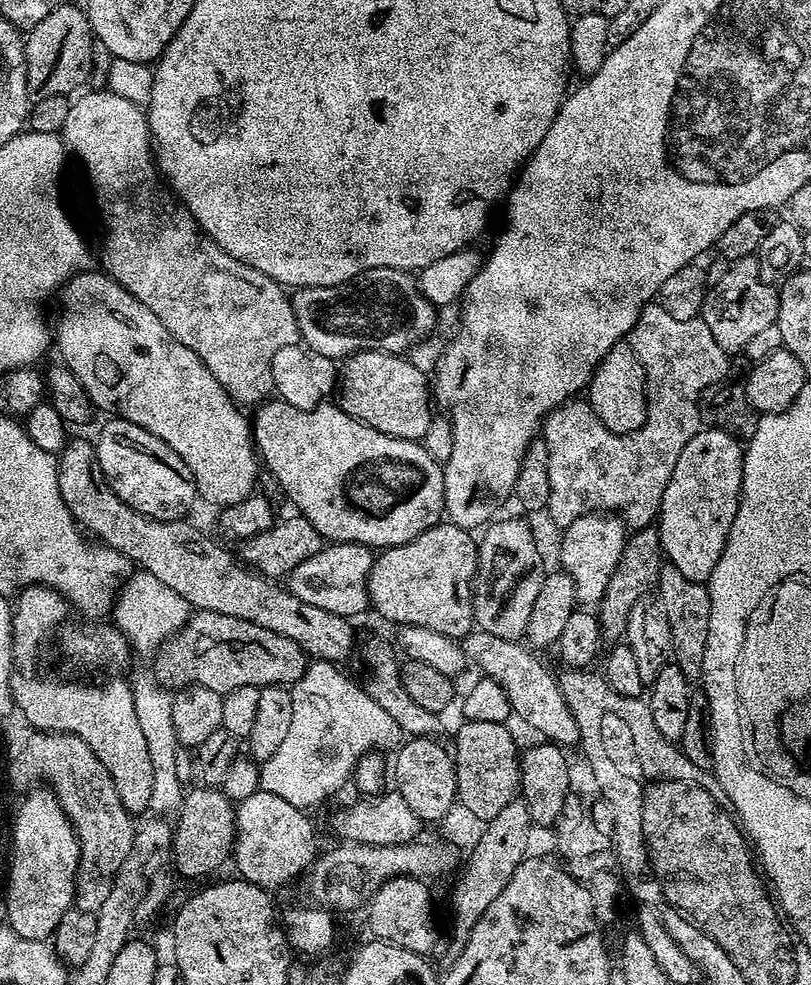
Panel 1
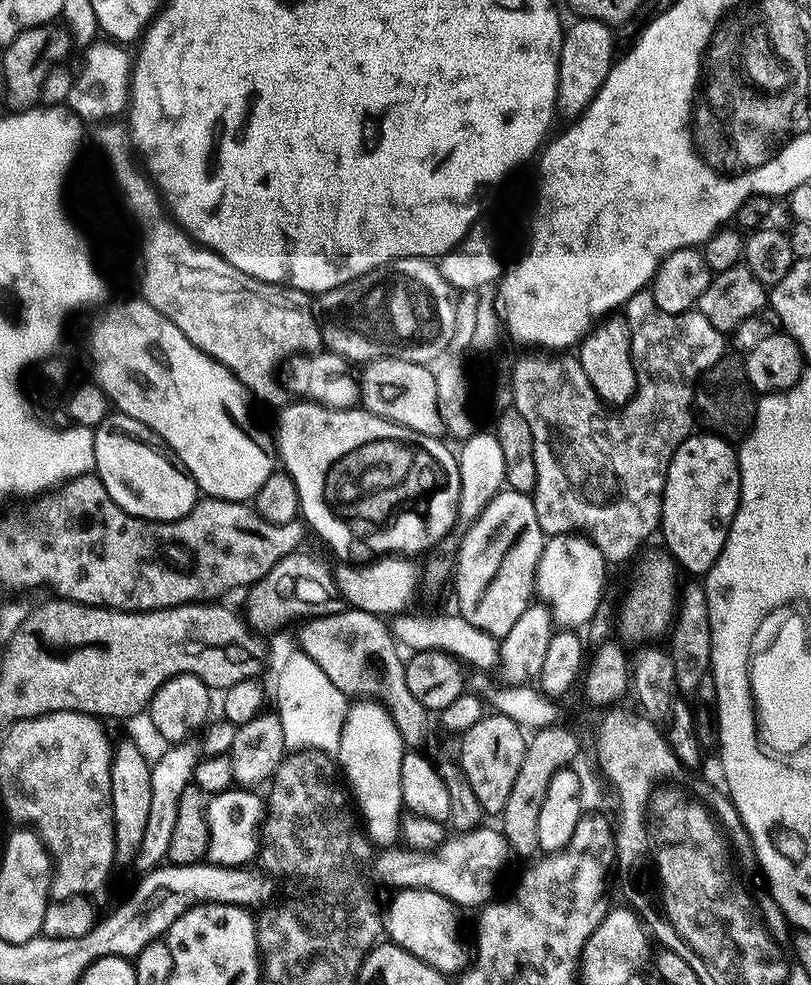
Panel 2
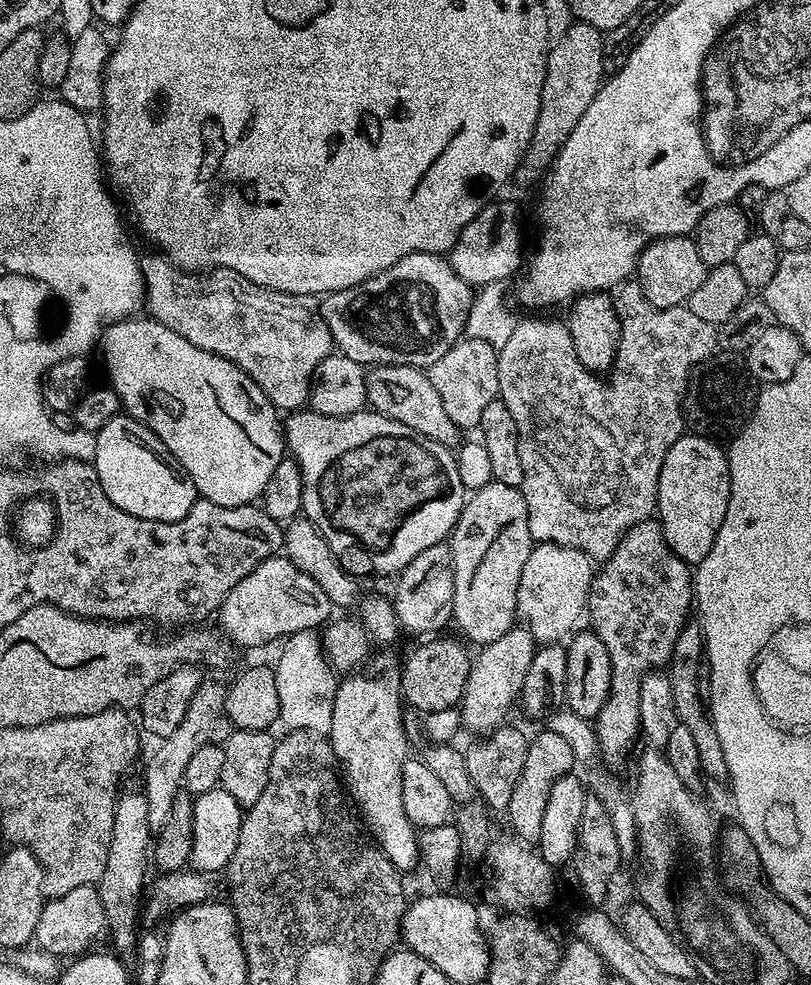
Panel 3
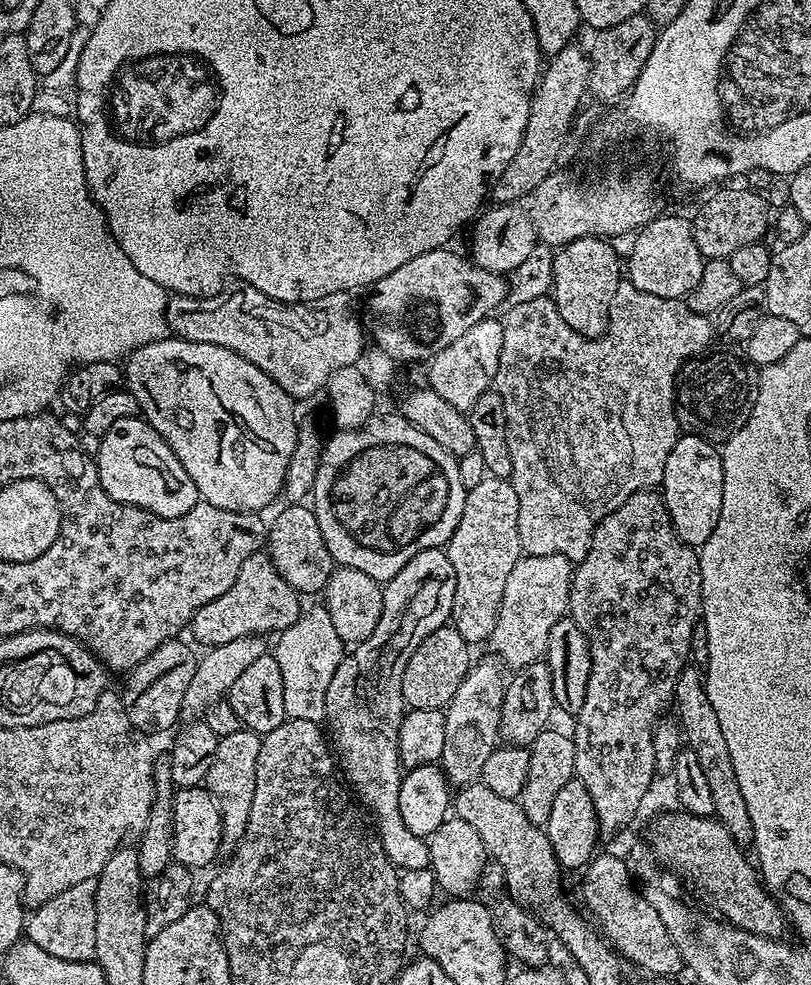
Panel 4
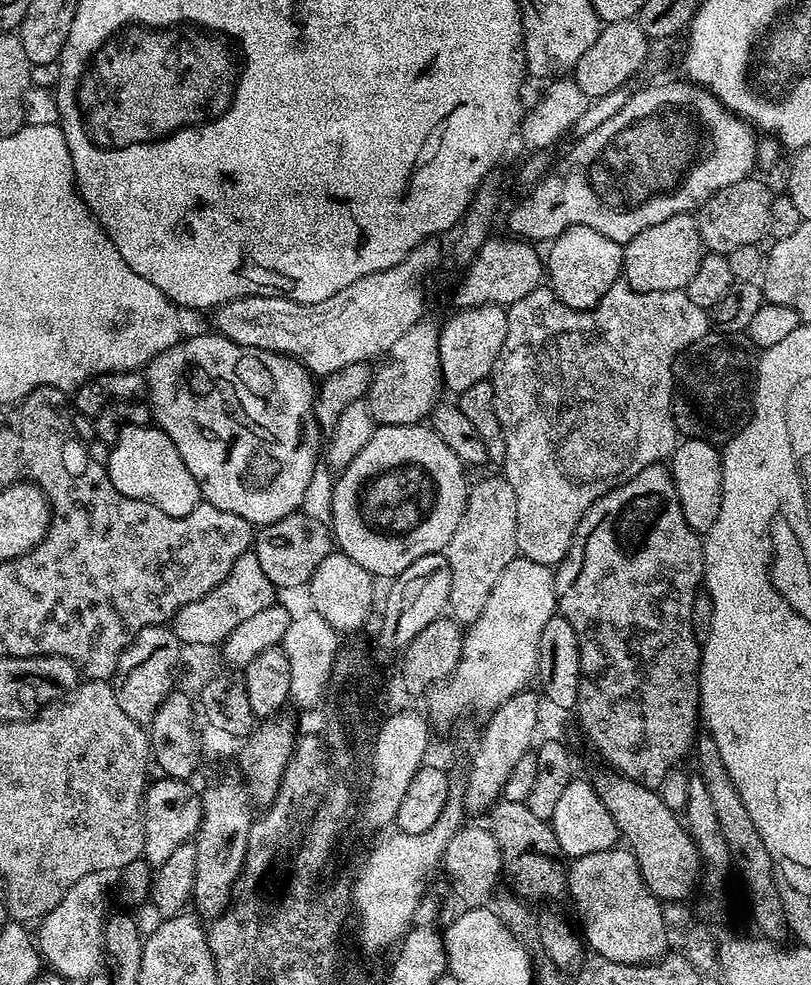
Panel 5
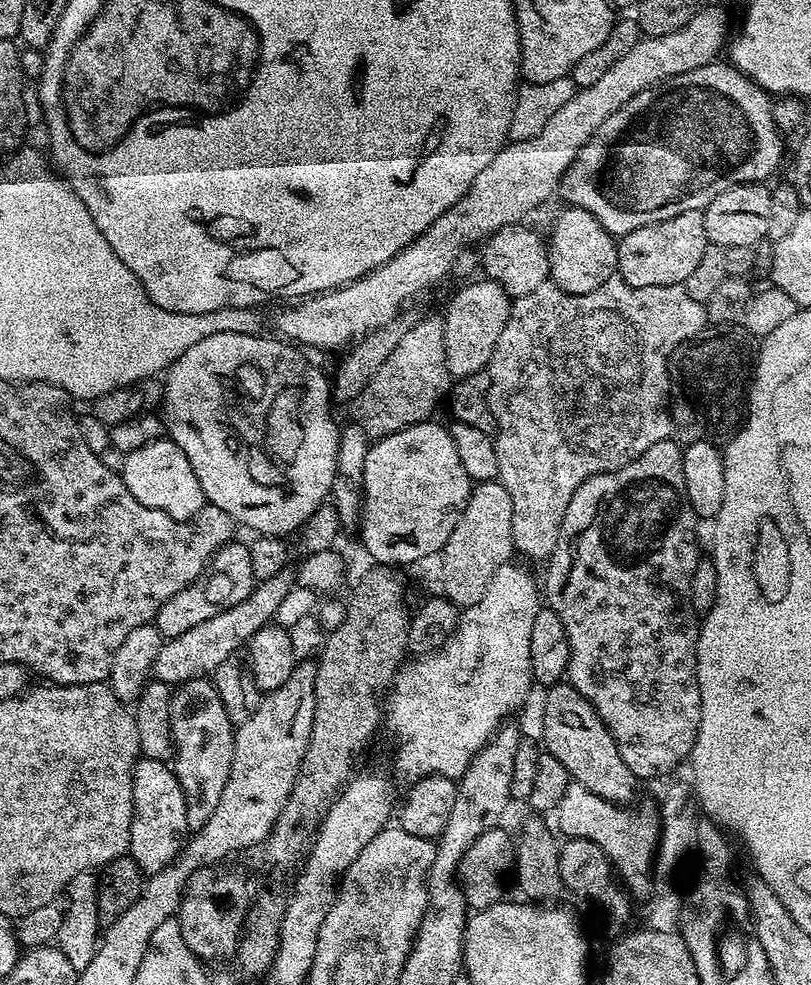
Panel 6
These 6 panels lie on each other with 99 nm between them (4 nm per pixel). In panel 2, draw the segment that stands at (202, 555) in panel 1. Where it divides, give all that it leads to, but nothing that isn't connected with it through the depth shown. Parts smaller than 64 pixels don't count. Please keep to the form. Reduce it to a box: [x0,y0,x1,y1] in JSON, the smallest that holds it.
[296,606,432,749]

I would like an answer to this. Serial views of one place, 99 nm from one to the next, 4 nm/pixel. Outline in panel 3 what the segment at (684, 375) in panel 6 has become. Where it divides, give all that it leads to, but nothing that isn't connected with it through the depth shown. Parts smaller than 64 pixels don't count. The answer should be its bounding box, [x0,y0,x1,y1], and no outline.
[684,360,757,438]

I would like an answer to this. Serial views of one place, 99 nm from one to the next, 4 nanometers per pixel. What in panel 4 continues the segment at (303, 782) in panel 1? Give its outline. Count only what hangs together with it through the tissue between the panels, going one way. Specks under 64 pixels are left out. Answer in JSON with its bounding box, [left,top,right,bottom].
[274,606,346,721]

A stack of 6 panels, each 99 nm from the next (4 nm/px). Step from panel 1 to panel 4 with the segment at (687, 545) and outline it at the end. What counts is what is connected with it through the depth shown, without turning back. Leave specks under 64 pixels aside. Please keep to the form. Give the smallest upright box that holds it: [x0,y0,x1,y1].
[659,435,722,549]

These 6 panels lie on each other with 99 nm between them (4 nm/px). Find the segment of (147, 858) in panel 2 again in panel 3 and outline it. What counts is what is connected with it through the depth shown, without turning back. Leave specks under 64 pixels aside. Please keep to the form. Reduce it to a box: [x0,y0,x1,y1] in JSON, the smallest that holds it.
[142,683,225,830]

